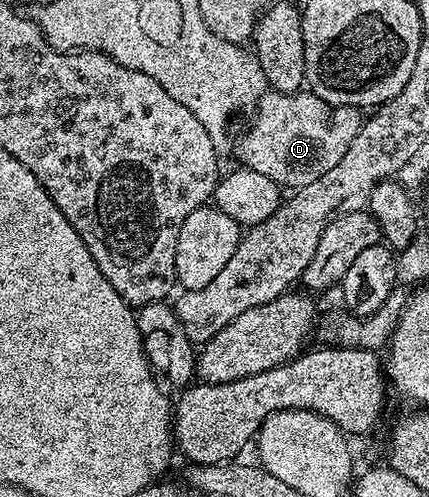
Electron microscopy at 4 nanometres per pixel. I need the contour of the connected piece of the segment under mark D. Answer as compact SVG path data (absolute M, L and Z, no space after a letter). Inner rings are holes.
M269 91L256 102L256 114L248 125L248 130L240 137L236 145L236 153L240 156L239 164L250 171L258 171L258 175L266 175L275 185L287 187L295 191L306 187L306 183L314 183L314 179L322 179L330 167L336 166L338 159L346 155L350 143L354 143L354 135L358 135L362 124L361 110L355 105L331 105L318 99L310 91L299 93L277 93Z

